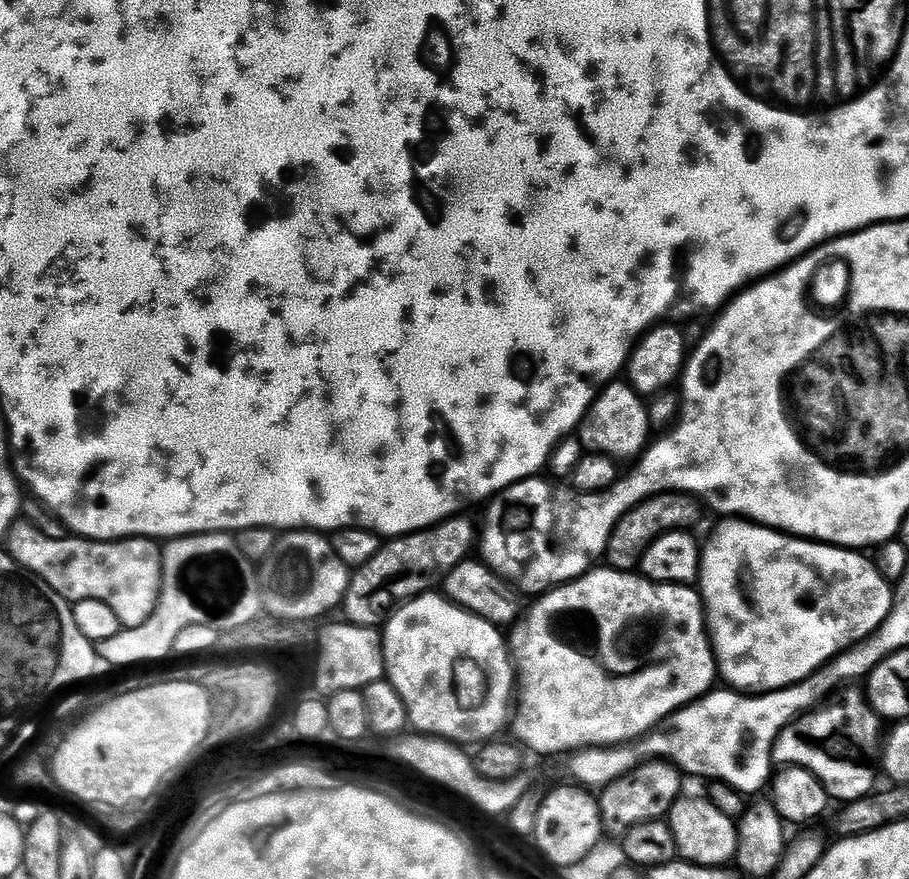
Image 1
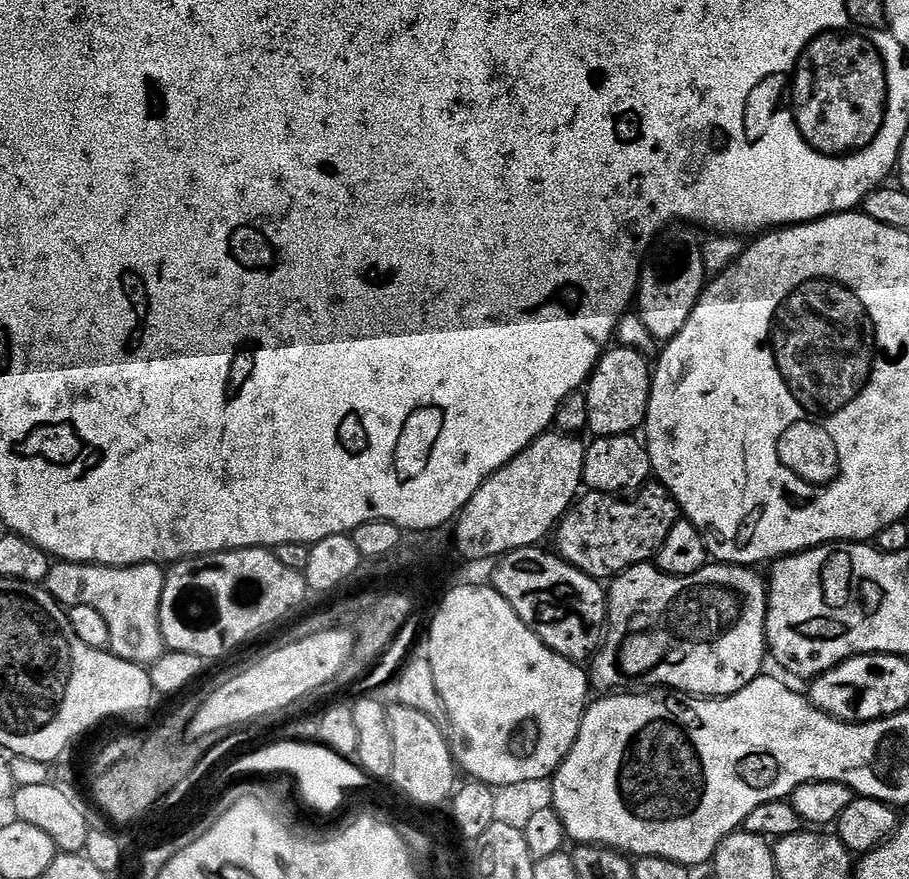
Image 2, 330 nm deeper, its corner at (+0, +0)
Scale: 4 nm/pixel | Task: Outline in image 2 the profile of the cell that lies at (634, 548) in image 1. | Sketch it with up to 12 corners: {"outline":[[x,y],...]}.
{"outline":[[649,483],[593,491],[560,521],[559,555],[601,582],[649,563],[682,516]]}

